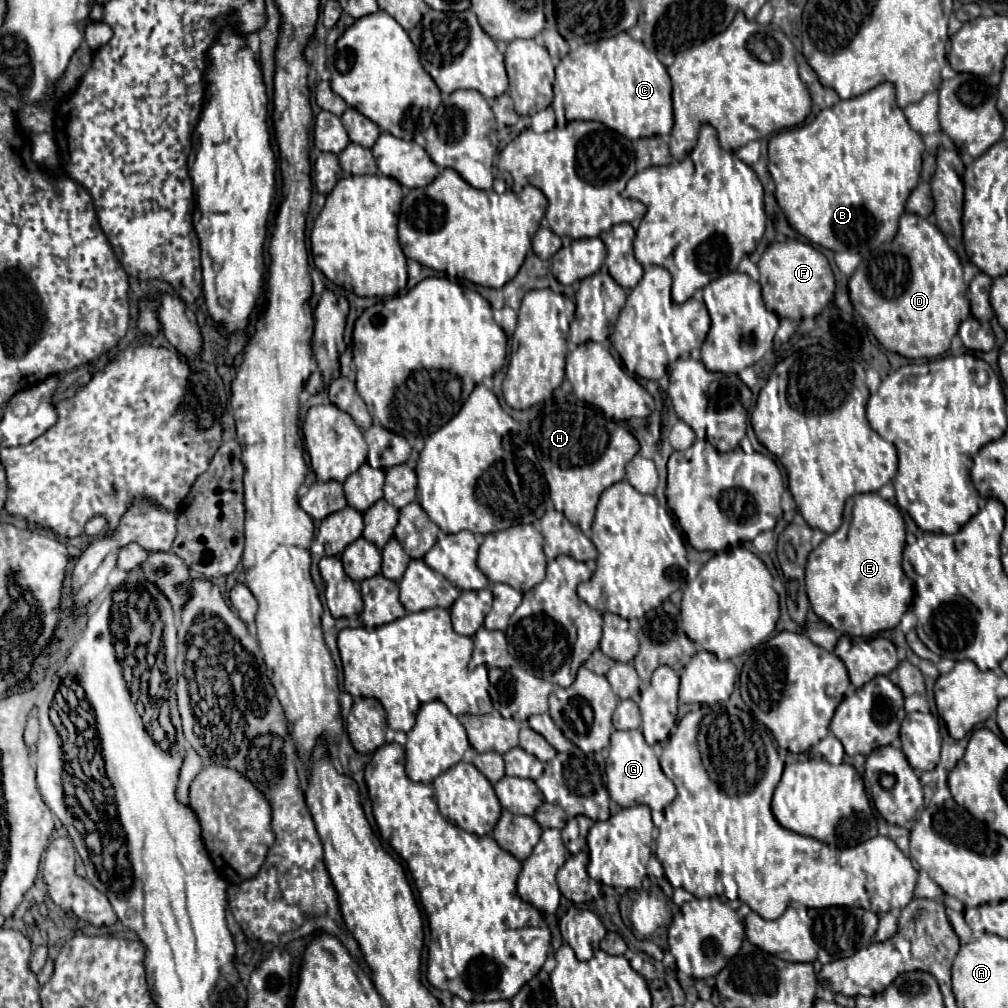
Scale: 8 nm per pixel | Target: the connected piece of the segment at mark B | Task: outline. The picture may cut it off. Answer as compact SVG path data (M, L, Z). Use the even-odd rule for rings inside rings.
M881 83L877 87L873 87L871 91L853 97L853 99L845 99L839 101L837 105L823 109L811 123L803 125L803 127L795 127L795 129L787 129L781 131L777 135L771 137L769 141L769 173L775 181L775 199L779 203L779 207L783 209L789 225L803 235L805 239L809 239L815 245L821 245L825 249L831 251L857 251L863 249L877 249L879 245L891 241L897 233L897 225L899 225L899 217L905 211L905 201L909 197L909 193L917 187L919 183L919 173L921 173L921 155L923 155L923 141L919 137L919 133L915 133L909 125L907 119L903 115L903 111L899 109L897 101L895 101L895 87L891 83Z

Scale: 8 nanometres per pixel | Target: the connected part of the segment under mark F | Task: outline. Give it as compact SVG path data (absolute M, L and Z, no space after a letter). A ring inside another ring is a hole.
M789 239L783 243L769 245L759 261L759 273L765 307L777 317L793 321L815 317L833 299L835 293L835 279L827 257L813 245L803 241Z

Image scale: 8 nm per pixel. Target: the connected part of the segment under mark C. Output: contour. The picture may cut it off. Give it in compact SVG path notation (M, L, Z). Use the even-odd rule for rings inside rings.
M633 27L629 35L619 33L611 39L581 45L561 59L555 69L551 104L556 125L563 127L568 121L581 119L599 121L627 139L671 133L673 109L667 69L657 55L649 51L651 45L647 43L647 34L643 30ZM641 39L643 41L639 43Z

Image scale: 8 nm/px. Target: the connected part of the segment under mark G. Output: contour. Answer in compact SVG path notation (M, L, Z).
M639 729L615 731L611 735L611 747L609 747L609 757L607 757L607 791L609 791L609 797L621 807L647 805L651 809L653 823L658 829L665 820L665 807L677 795L675 785L661 771L657 755L647 745Z

